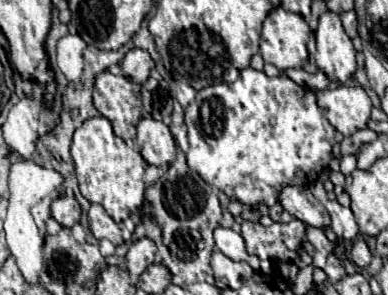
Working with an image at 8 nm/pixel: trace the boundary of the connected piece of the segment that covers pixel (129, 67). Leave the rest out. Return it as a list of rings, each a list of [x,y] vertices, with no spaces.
[[[131,48],[121,62],[123,76],[129,78],[131,82],[137,82],[137,84],[143,84],[149,78],[149,72],[153,66],[155,64],[153,64],[149,52],[141,50],[141,48]]]

